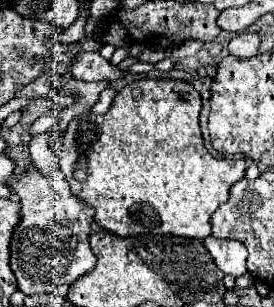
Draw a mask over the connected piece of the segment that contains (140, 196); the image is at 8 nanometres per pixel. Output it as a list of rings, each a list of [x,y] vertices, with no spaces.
[[[134,80],[130,84],[126,84],[114,98],[110,110],[106,114],[78,114],[74,120],[70,120],[68,128],[52,140],[52,150],[56,152],[58,160],[60,160],[60,168],[64,172],[66,182],[70,184],[72,194],[76,194],[76,198],[84,200],[86,204],[90,204],[96,214],[94,220],[100,228],[118,234],[118,236],[132,236],[132,234],[174,234],[174,236],[188,236],[188,238],[198,238],[204,240],[206,236],[210,236],[210,216],[216,212],[216,208],[220,204],[224,204],[228,200],[228,190],[234,182],[238,182],[240,178],[244,178],[246,172],[246,164],[244,160],[218,160],[214,158],[202,142],[202,134],[200,134],[200,124],[198,124],[198,114],[202,108],[202,100],[200,94],[194,90],[192,84],[182,82],[182,80]]]

